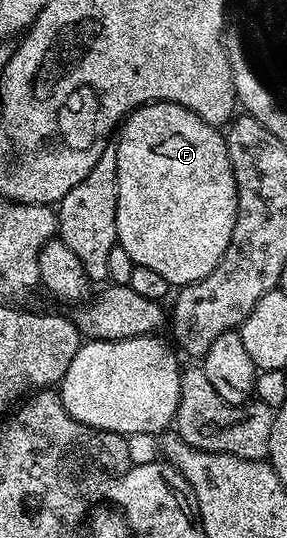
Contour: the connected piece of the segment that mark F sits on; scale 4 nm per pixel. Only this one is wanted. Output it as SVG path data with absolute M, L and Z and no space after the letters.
M145 103L134 108L124 118L113 146L117 153L117 246L129 253L135 265L145 265L156 273L161 273L161 277L165 277L165 281L169 281L172 288L187 287L190 283L200 283L205 277L209 277L209 273L217 269L217 261L221 261L233 237L233 225L237 217L237 185L233 177L233 165L229 165L229 149L224 132L201 121L197 113L176 103Z

